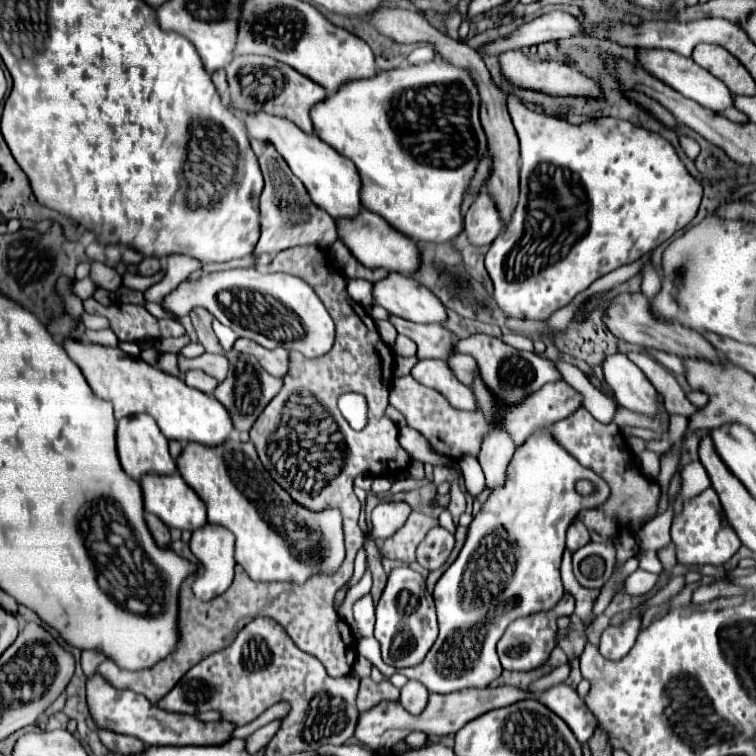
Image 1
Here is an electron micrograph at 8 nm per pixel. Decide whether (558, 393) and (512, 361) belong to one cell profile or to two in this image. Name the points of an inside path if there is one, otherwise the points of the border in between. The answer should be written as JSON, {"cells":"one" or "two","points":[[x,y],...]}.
{"cells":"two","points":[[478,369],[486,386],[498,397],[498,400],[506,404],[517,404],[532,392],[537,392],[542,386],[563,381]]}

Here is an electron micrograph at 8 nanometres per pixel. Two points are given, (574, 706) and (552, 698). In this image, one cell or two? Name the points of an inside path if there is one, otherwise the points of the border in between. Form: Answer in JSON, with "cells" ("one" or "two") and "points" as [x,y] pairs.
{"cells":"one","points":[[562,704]]}

